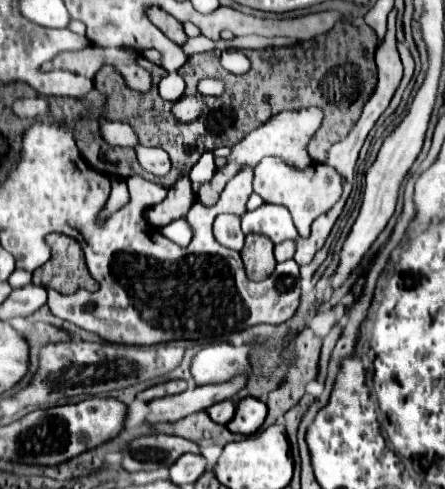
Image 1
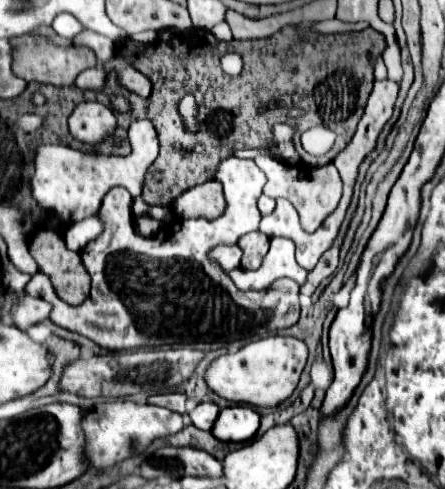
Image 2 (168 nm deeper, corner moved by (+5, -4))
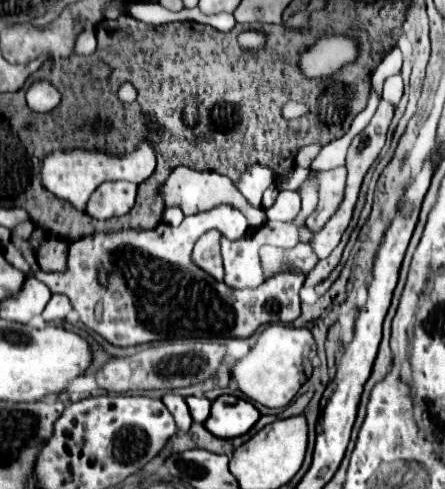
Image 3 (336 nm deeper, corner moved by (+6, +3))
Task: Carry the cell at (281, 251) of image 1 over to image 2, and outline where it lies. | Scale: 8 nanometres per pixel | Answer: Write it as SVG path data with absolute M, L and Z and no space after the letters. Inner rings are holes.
M271 238L271 248L257 270L235 268L229 272L229 278L239 290L265 290L279 278L291 278L303 286L307 270L295 262L295 248L291 240Z

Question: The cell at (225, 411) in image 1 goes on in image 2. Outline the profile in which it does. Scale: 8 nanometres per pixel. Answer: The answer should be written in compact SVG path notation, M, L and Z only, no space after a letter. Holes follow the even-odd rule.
M201 402L191 414L191 422L199 428L199 430L211 430L215 420L217 420L217 414L219 414L219 406L213 404L213 402Z

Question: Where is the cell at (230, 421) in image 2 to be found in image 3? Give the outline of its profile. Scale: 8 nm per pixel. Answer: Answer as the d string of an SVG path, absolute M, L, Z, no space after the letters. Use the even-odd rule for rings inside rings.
M220 395L212 403L212 413L204 427L216 437L232 439L248 433L258 419L260 413L250 401L234 395Z

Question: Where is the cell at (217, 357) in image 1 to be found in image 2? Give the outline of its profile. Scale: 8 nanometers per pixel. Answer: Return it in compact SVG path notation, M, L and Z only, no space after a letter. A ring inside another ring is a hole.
M273 334L249 342L235 354L225 354L213 360L213 364L205 372L205 380L215 394L231 402L251 404L259 408L275 408L295 392L299 376L307 364L307 356L309 350L303 340Z

